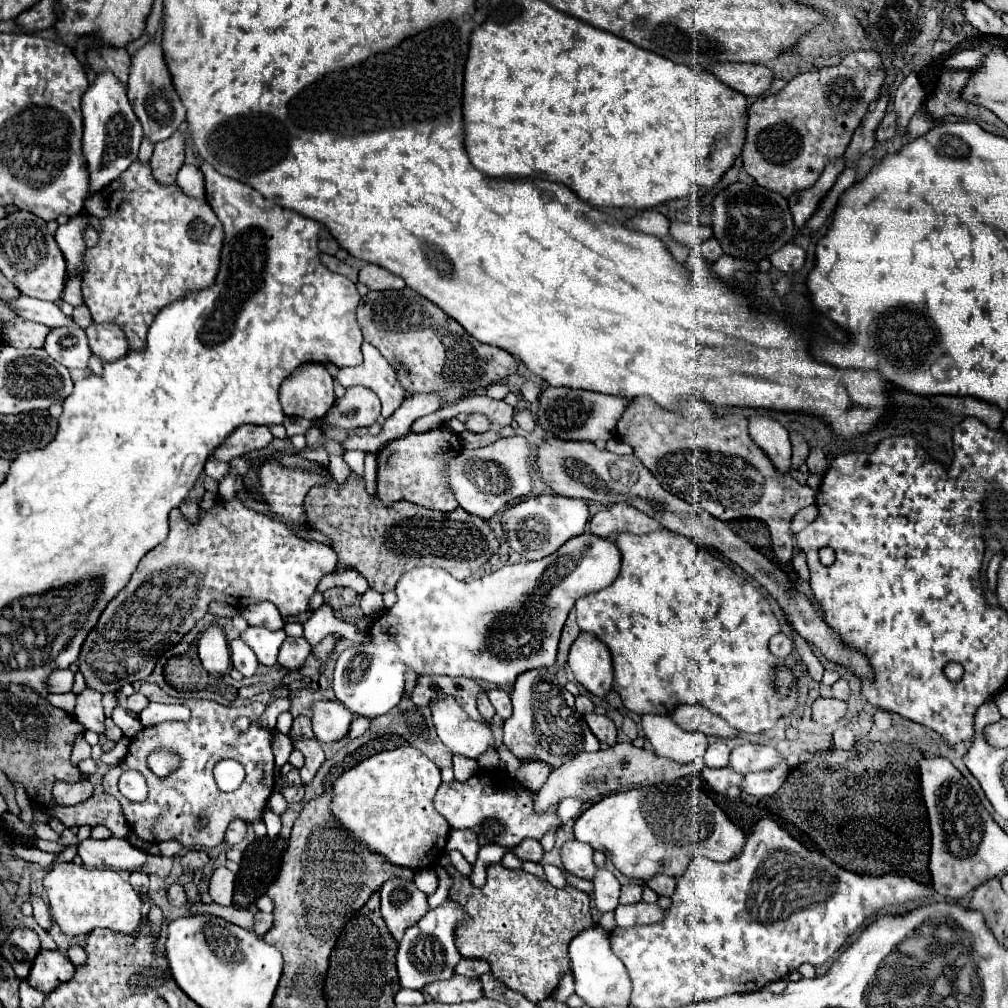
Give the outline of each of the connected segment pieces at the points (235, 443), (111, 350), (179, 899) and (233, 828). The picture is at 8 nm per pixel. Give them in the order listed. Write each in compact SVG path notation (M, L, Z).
M242 425L240 429L236 429L236 433L232 433L232 437L228 437L228 441L224 441L224 445L220 445L220 449L212 451L212 459L230 463L234 457L248 455L256 449L264 449L270 441L272 433L268 427Z
M92 323L86 329L88 335L88 345L92 355L102 359L104 363L116 361L128 353L128 343L118 325L98 325Z
M174 883L174 885L170 885L170 889L168 889L168 899L170 899L170 903L174 905L174 907L182 907L182 905L186 905L186 893L184 893L184 887L182 885L178 885L178 883Z
M236 819L236 821L232 821L232 825L228 827L224 841L226 841L228 845L236 845L236 843L240 843L240 841L244 839L244 835L246 835L246 823L240 821L240 819Z

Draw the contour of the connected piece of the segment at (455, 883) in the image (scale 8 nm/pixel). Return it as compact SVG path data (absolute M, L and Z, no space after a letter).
M446 855L440 857L438 867L452 877L448 899L460 903L468 913L468 921L460 921L460 929L456 929L460 955L488 961L496 979L520 991L532 1003L550 997L560 977L570 969L568 945L572 937L594 925L588 905L590 897L574 887L556 889L548 881L500 863L486 867L486 883L482 887L472 885L470 877L458 873Z

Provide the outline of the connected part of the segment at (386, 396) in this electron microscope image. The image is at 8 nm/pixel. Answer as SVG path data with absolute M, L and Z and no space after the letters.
M369 343L362 344L364 361L358 367L342 367L338 371L338 381L342 387L364 385L370 387L381 401L382 417L390 417L406 399L406 389L396 377L396 369Z

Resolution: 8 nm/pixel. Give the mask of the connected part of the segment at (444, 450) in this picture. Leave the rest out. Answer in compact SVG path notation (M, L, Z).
M438 427L426 433L408 433L388 443L378 453L378 493L376 497L390 507L394 501L410 501L434 511L454 511L458 501L446 485L444 465L460 453L460 439L448 427Z

